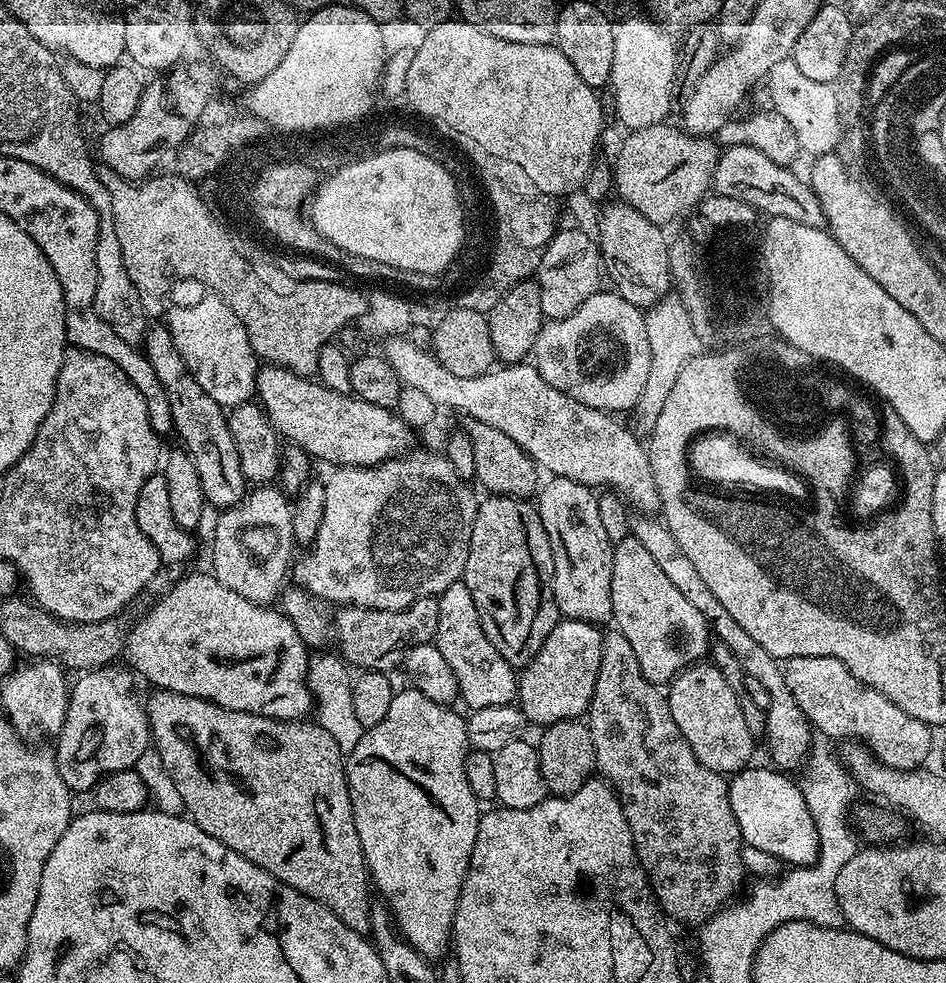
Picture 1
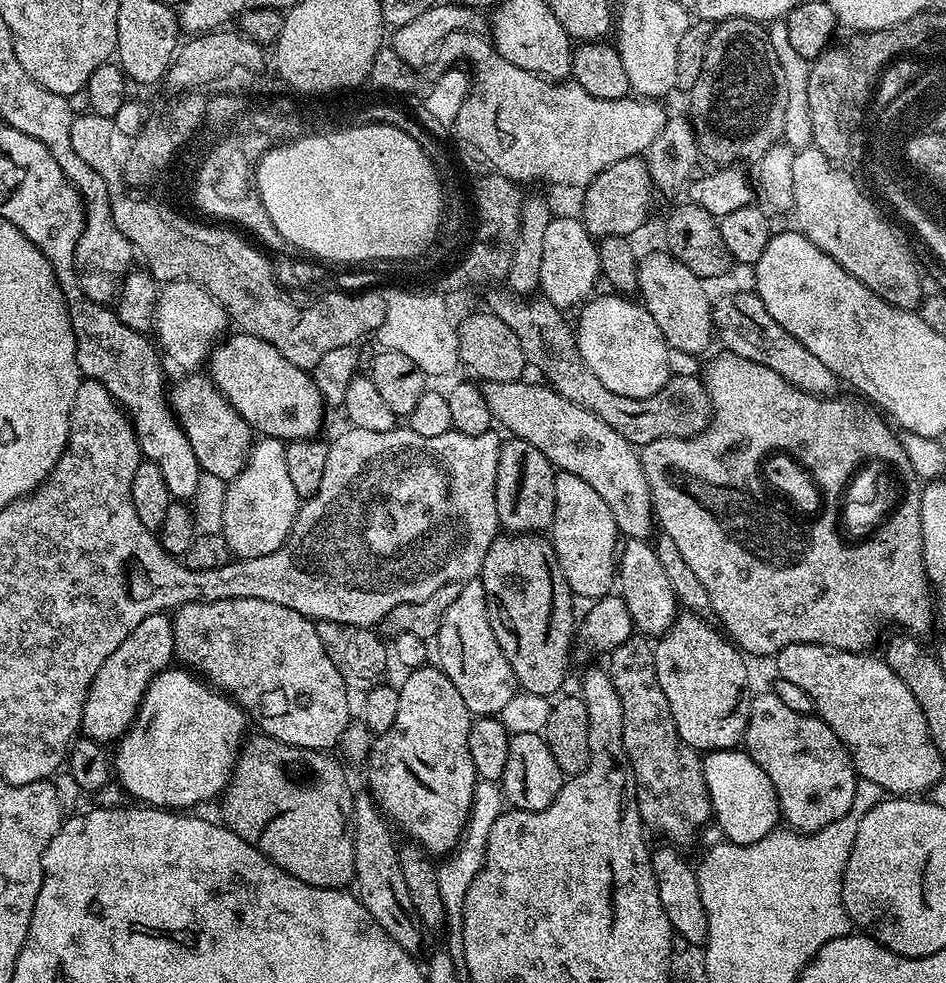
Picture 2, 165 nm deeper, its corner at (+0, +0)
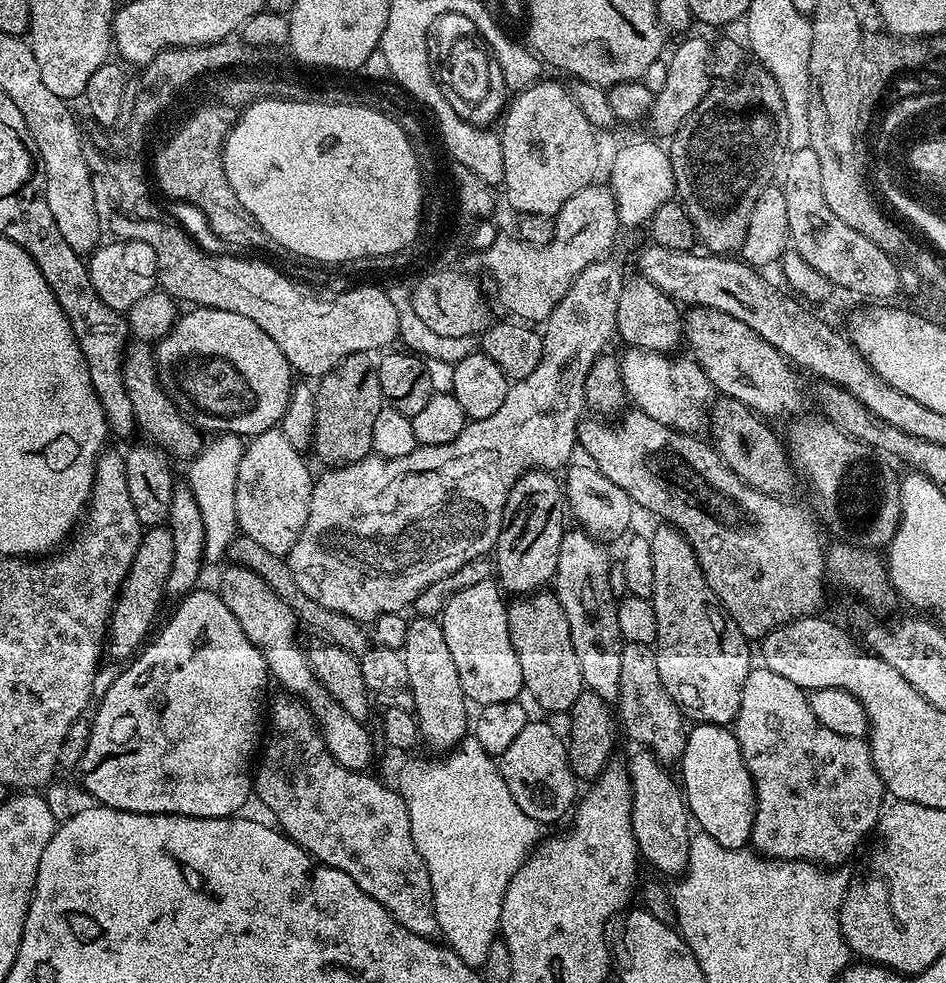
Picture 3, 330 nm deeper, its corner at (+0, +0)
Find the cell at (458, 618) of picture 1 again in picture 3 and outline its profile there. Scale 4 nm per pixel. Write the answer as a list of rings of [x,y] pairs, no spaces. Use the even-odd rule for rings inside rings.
[[[495,579],[483,580],[454,594],[439,621],[446,634],[446,646],[454,657],[458,682],[462,682],[464,695],[473,705],[510,702],[525,691],[522,666],[518,666],[518,654],[514,654],[510,642],[506,596]]]

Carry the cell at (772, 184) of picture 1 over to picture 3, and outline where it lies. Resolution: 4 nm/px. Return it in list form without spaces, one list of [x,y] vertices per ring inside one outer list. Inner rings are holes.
[[[634,142],[622,147],[614,156],[608,187],[615,198],[621,225],[645,225],[657,209],[675,197],[673,166],[667,149],[654,142]]]

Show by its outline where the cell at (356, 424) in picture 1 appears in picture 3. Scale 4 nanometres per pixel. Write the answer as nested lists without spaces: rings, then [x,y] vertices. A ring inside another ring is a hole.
[[[193,307],[177,319],[170,334],[158,341],[154,351],[156,375],[161,388],[172,397],[180,411],[205,433],[251,438],[277,427],[284,417],[294,383],[293,370],[286,354],[274,346],[274,338],[250,322],[250,318],[230,314],[230,310]]]

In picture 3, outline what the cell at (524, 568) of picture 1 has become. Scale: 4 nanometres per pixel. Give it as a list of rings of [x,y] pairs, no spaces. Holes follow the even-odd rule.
[[[541,590],[521,595],[508,604],[508,629],[514,654],[518,654],[518,666],[522,666],[522,678],[527,695],[536,699],[544,714],[549,712],[571,712],[578,694],[585,691],[582,669],[578,666],[578,654],[574,654],[574,642],[570,642],[570,622],[566,622],[566,610],[558,602],[555,591]]]

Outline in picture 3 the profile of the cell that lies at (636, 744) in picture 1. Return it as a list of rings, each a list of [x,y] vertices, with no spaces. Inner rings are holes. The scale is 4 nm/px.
[[[633,640],[625,643],[622,650],[622,682],[618,707],[619,727],[620,724],[624,727],[625,734],[636,743],[636,746],[643,746],[661,762],[679,761],[686,746],[689,729],[684,728],[684,724],[686,725],[684,713],[670,698],[670,694],[666,694],[666,686],[662,686],[653,645]]]

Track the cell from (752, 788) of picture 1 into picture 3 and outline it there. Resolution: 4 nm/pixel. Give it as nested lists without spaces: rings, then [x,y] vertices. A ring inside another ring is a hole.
[[[696,724],[686,738],[678,767],[684,799],[691,819],[700,823],[699,831],[714,838],[718,846],[743,849],[752,839],[756,788],[742,758],[735,731],[722,724]]]

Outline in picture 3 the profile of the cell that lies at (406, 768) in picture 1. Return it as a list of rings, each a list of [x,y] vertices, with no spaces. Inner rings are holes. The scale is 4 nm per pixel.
[[[416,616],[408,620],[406,642],[402,657],[409,674],[409,688],[413,692],[413,709],[420,724],[421,737],[432,748],[451,750],[470,732],[470,701],[464,695],[462,682],[458,682],[458,670],[454,667],[454,657],[446,646],[446,634],[439,619],[431,616]]]

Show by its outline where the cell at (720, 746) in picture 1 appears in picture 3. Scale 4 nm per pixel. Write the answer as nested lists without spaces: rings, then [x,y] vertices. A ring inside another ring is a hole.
[[[664,522],[650,532],[650,555],[654,557],[654,590],[651,594],[652,609],[654,610],[654,618],[656,619],[656,661],[658,662],[658,675],[662,677],[662,686],[666,686],[666,694],[670,694],[670,698],[677,704],[689,721],[696,724],[722,724],[731,725],[735,721],[740,703],[742,702],[742,686],[746,686],[746,678],[752,672],[754,667],[754,652],[750,647],[748,637],[742,634],[742,630],[738,630],[738,622],[734,622],[734,618],[730,618],[730,614],[726,610],[726,606],[722,606],[722,602],[718,598],[718,594],[714,594],[714,590],[710,586],[710,582],[706,582],[706,574],[702,574],[702,566],[698,562],[698,558],[694,554],[694,550],[690,546],[690,542],[671,524]]]

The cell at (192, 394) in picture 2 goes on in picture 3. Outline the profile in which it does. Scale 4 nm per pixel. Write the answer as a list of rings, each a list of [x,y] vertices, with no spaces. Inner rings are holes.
[[[129,343],[124,354],[122,382],[126,382],[126,394],[130,394],[130,406],[134,406],[137,429],[145,432],[151,443],[163,448],[173,457],[181,456],[184,462],[191,461],[205,447],[206,440],[201,429],[197,428],[178,405],[172,401],[160,386],[156,375],[156,354],[151,344]],[[201,436],[201,437],[200,437]],[[204,438],[204,439],[203,439]]]

